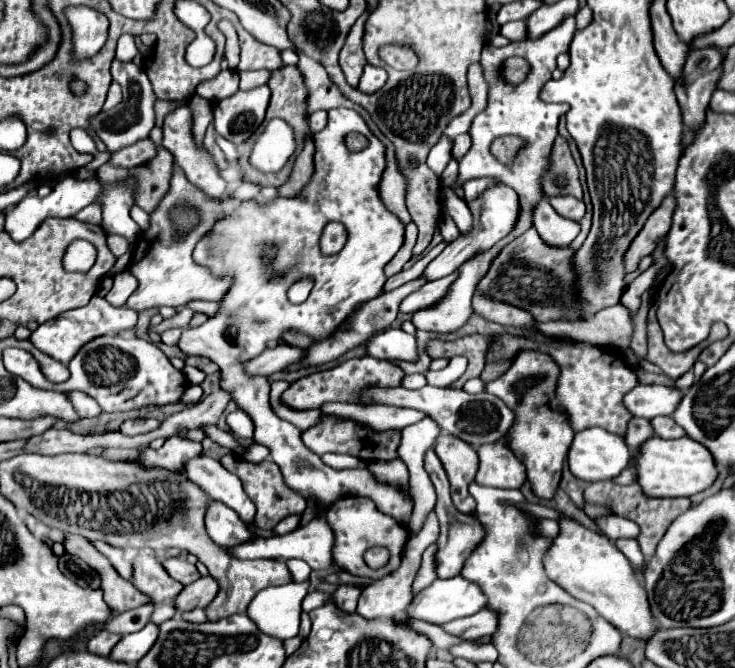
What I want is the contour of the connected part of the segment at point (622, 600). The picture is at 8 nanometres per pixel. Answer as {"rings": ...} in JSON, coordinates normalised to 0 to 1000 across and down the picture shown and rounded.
{"rings":[[[774,772],[761,775],[761,799],[752,805],[750,817],[739,829],[739,844],[744,862],[771,883],[780,895],[804,904],[826,931],[839,937],[848,949],[859,955],[880,958],[894,943],[886,925],[883,904],[878,898],[878,880],[864,862],[856,838],[837,820],[837,814],[796,790]]]}

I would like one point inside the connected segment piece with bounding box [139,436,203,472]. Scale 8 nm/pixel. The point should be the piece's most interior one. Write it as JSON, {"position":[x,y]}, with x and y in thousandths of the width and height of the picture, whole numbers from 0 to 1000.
{"position":[234,681]}

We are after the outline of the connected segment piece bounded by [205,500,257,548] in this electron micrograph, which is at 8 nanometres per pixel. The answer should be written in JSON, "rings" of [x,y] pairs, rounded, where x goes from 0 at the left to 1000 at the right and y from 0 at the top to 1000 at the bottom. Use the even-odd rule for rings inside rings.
{"rings":[[[287,749],[282,772],[279,772],[279,787],[284,802],[309,820],[317,820],[322,814],[333,814],[339,808],[347,808],[350,799],[341,793],[336,781],[331,781],[314,760],[309,760],[301,751]]]}

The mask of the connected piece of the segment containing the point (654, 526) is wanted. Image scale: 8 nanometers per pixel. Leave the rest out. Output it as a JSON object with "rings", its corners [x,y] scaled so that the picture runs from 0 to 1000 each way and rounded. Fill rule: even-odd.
{"rings":[[[831,719],[829,722],[807,722],[807,725],[801,725],[801,731],[796,734],[796,749],[807,751],[807,754],[829,757],[829,760],[837,763],[839,772],[848,772],[848,775],[856,775],[856,778],[867,781],[872,787],[872,802],[867,808],[872,814],[872,826],[875,826],[878,838],[883,838],[883,832],[888,832],[897,808],[902,805],[902,799],[907,796],[913,781],[940,760],[937,746],[886,746],[886,743],[875,740],[869,725],[845,728],[845,725],[837,725]]]}

